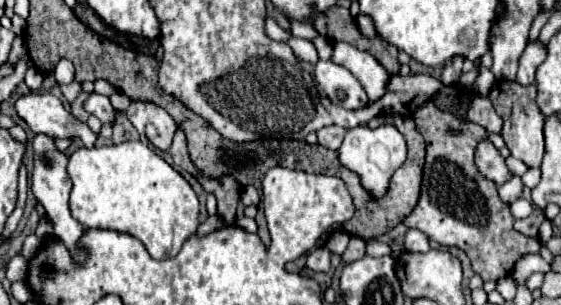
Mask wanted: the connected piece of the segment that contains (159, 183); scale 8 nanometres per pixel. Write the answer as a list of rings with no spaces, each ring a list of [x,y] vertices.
[[[140,140],[118,146],[78,148],[66,166],[72,180],[70,210],[86,228],[104,228],[138,238],[152,258],[174,258],[198,228],[198,198],[192,186]]]

